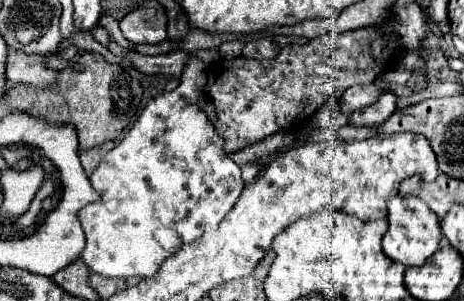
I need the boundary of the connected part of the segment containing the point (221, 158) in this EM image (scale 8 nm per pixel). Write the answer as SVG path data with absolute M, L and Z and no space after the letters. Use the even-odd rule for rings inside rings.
M191 54L179 86L149 100L125 138L103 156L89 176L93 188L101 194L101 200L79 210L79 220L87 236L87 244L79 260L83 260L91 272L107 278L149 278L167 256L177 252L179 246L197 240L203 232L207 232L207 236L215 234L219 222L237 202L245 186L241 170L225 154L223 138L217 136L205 112L197 106L197 98L207 80L207 68L195 54Z

